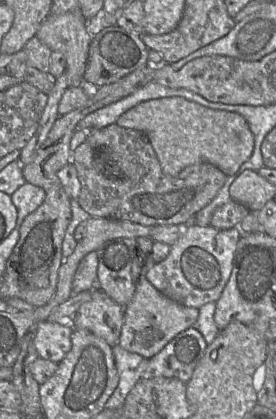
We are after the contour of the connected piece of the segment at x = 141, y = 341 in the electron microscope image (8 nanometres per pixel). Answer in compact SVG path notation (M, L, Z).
M140 275L135 283L135 292L124 308L123 326L119 345L128 352L150 359L158 354L179 333L193 327L199 317L199 309L187 307L168 298Z

